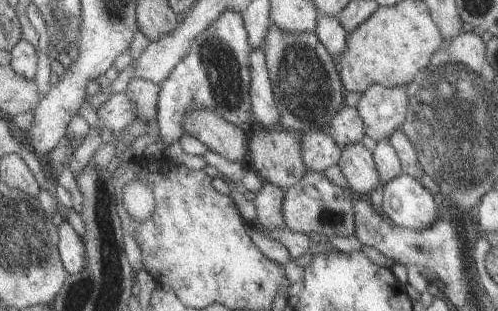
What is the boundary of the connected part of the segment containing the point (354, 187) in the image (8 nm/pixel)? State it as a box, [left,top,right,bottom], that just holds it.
[336,142,379,197]

